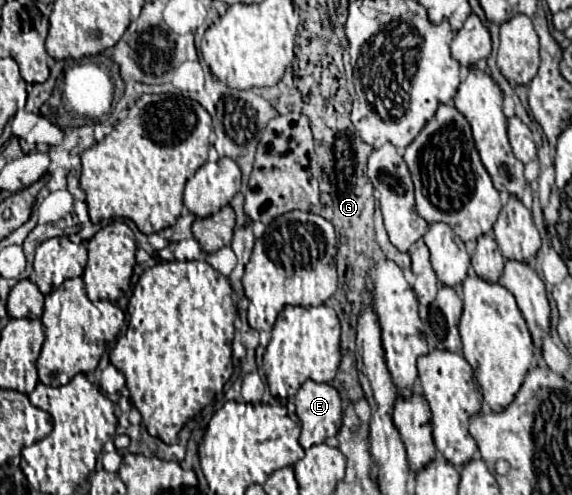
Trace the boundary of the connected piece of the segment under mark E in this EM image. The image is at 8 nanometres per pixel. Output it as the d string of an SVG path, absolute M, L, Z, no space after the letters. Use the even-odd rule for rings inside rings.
M306 381L296 393L296 415L302 421L300 445L304 449L334 437L342 425L342 401L328 383Z

